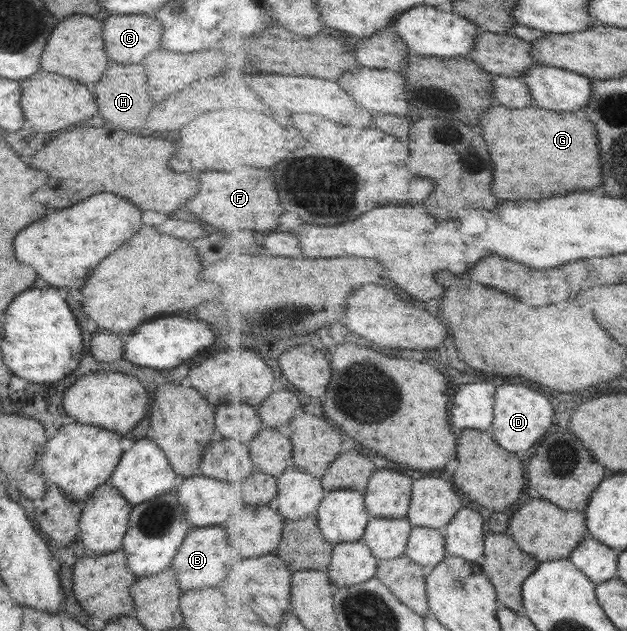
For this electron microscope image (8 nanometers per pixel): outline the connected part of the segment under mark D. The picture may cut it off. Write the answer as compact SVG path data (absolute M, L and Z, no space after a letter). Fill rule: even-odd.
M502 385L502 387L498 387L497 395L496 413L494 413L496 417L494 417L494 429L492 429L494 439L504 449L510 449L514 453L528 451L552 427L552 419L554 419L552 403L544 395L532 391L524 385Z

